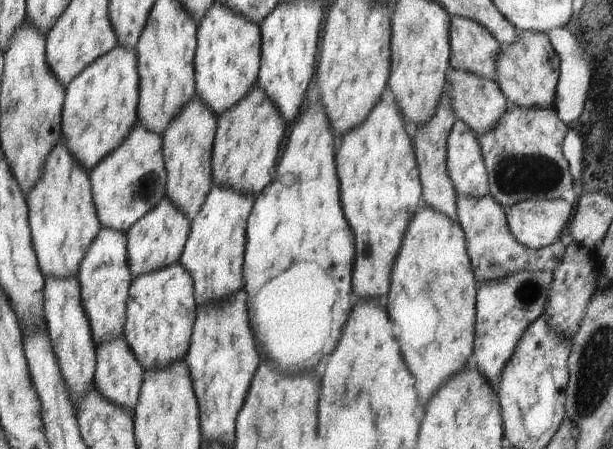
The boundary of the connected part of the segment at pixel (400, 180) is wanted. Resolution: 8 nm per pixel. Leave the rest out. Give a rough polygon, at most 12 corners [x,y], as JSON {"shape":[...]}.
{"shape":[[377,99],[340,136],[355,295],[381,297],[421,189],[411,134]]}

